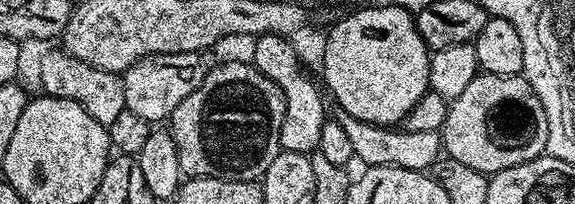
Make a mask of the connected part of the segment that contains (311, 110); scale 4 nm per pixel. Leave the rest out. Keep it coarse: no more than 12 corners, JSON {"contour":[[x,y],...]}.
{"contour":[[284,35],[252,40],[251,62],[285,95],[283,151],[317,150],[327,103]]}

